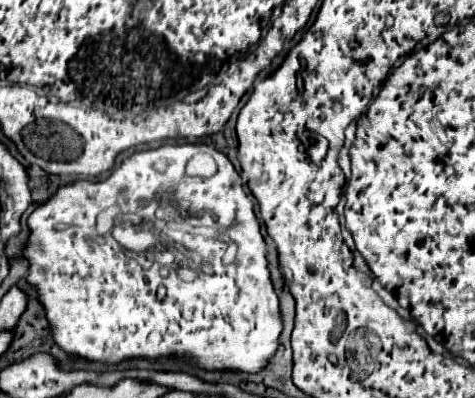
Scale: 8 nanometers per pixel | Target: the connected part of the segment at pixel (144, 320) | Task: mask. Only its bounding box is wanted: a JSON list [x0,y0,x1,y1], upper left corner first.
[23,143,283,373]

